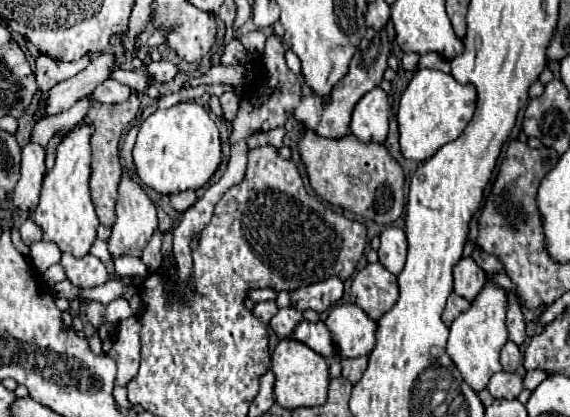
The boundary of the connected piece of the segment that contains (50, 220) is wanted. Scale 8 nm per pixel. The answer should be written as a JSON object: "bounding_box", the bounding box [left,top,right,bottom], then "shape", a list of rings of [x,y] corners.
{"bounding_box":[33,126,99,256],"shape":[[[79,126],[63,136],[57,148],[55,166],[43,180],[39,204],[33,214],[33,220],[43,228],[43,240],[55,242],[61,248],[61,252],[69,252],[73,256],[85,256],[89,252],[99,226],[99,218],[95,214],[89,194],[91,134],[93,126]]]}

